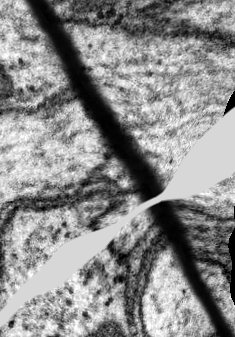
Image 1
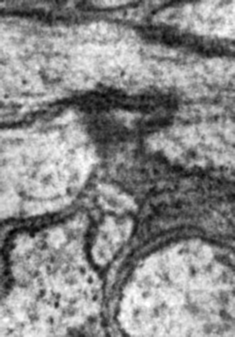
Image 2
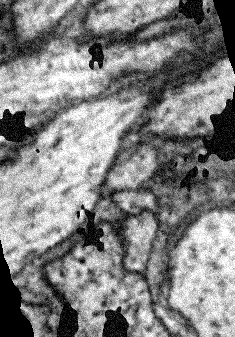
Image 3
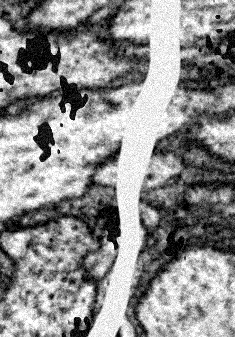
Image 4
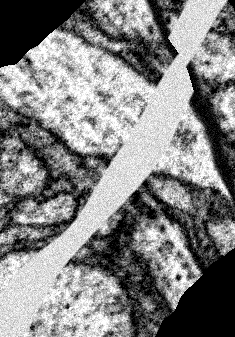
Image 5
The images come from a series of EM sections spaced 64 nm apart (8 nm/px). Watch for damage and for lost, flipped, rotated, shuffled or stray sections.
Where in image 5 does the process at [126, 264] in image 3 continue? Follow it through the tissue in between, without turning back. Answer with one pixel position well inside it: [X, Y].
[29, 212]

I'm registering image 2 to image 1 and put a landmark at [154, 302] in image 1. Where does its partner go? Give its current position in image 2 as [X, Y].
[129, 303]

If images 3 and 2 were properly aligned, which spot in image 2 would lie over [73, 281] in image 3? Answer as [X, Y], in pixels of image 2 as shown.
[37, 259]

